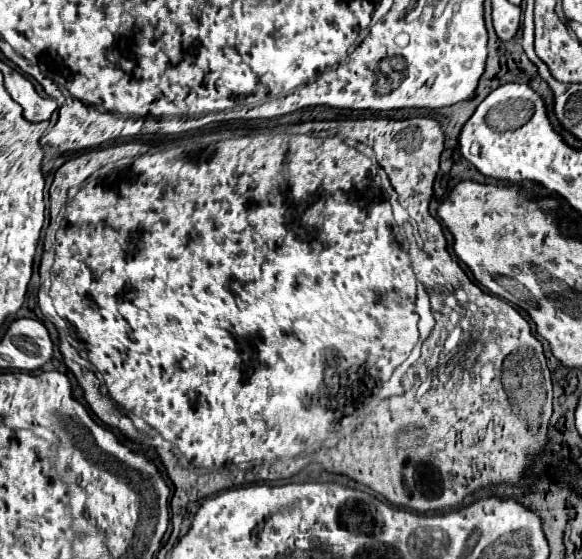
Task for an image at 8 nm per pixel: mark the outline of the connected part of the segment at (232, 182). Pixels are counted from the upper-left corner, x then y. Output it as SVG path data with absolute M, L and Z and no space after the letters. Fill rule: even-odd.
M382 117L350 121L352 122L353 129L347 129L345 135L347 135L347 139L353 140L341 141L341 138L336 134L336 130L339 130L338 128L340 127L337 127L337 129L322 130L322 121L317 120L293 125L280 125L272 129L249 129L249 132L245 128L241 128L241 132L240 129L236 129L236 131L231 129L217 129L210 133L212 135L211 142L209 142L207 137L201 135L198 137L178 139L159 145L133 141L127 143L127 145L96 149L98 151L93 150L91 153L83 153L83 155L79 155L79 157L69 159L69 161L67 161L65 165L61 165L61 167L57 169L57 173L55 173L53 185L51 185L51 189L49 189L49 197L51 197L51 199L49 199L49 201L51 201L50 223L47 227L47 233L45 233L43 259L41 259L41 267L39 267L39 273L41 273L39 307L41 307L43 315L45 315L51 323L57 325L57 329L59 329L59 339L61 339L63 361L65 361L65 365L75 373L79 385L81 385L83 391L85 391L85 399L87 399L89 407L93 409L93 413L95 413L105 425L117 427L117 429L119 429L121 433L125 433L127 437L154 447L155 450L157 449L157 453L161 455L161 461L163 461L163 465L165 465L165 469L167 469L171 481L175 483L175 495L173 495L173 499L171 499L175 529L173 529L173 533L171 533L171 543L175 543L175 539L177 539L177 535L179 535L179 523L181 523L181 519L183 519L183 515L185 515L185 509L187 509L189 501L207 498L209 495L217 493L217 489L229 489L227 485L243 485L243 483L261 481L261 469L267 469L267 465L273 463L273 461L275 461L273 481L275 481L275 479L289 479L289 477L293 477L295 473L299 473L303 467L309 465L309 463L307 463L307 455L305 455L305 457L297 457L297 455L301 455L303 451L309 451L309 449L313 451L315 447L319 447L319 445L321 445L325 439L329 439L329 437L343 437L343 461L339 461L339 457L335 457L335 475L343 475L343 477L349 477L349 479L353 479L353 481L357 481L357 483L361 483L361 485L367 485L367 487L371 487L373 491L377 491L379 495L383 495L389 503L393 503L393 505L397 505L397 507L405 507L405 509L417 511L417 513L435 513L435 511L443 511L443 509L455 509L455 507L459 507L459 505L463 503L463 499L465 499L467 495L471 495L471 493L475 493L475 491L479 491L479 489L483 489L483 487L489 487L489 485L507 483L507 485L521 487L519 481L527 481L527 479L529 479L529 471L531 471L533 465L535 465L535 457L539 457L539 455L545 453L545 447L547 447L547 441L549 441L549 421L551 421L551 415L553 415L553 385L551 385L549 367L547 367L547 363L545 363L543 347L541 347L541 343L533 337L531 327L529 327L529 321L527 321L513 305L509 305L505 299L497 299L495 295L483 293L481 287L477 287L477 283L473 283L471 277L465 275L465 271L459 267L459 263L447 253L447 241L445 241L445 237L443 237L443 227L441 227L441 223L439 223L435 217L431 217L431 213L429 213L429 203L431 203L431 199L433 199L433 183L435 183L437 171L439 171L439 157L441 157L441 153L443 153L445 133L441 131L439 123L437 123L435 119L429 119L429 117L411 117L411 119L405 119L405 121L393 121L393 119L384 119ZM356 143L365 143L365 145L369 145L369 147L373 149L375 157L377 157L377 161L379 161L378 170L382 168L385 173L387 173L387 177L389 177L393 189L399 193L399 203L403 205L404 211L409 211L409 219L404 222L402 226L399 227L397 223L395 223L395 219L393 219L389 195L385 193L385 189L383 189L383 185L381 185L381 177L379 177L379 173L377 173L377 167L373 165L373 161L371 161L369 157L365 157L361 151L355 149ZM423 307L427 307L427 311L429 311L429 315L431 315L431 331L429 331L427 341L421 341L421 315L419 315L419 313L421 313ZM519 349L533 349L535 357L527 357L525 377L515 377L515 385L511 385L511 389L507 389L507 387L505 387L507 379L505 379L505 373L503 373L503 371L505 371L505 369L503 369L505 357L511 355L513 351L519 351ZM243 351L247 351L247 353L251 355L251 367L253 367L255 371L253 371L253 369L247 369L247 357L241 357ZM415 351L417 351L417 357L415 357L415 359L409 363L409 367L407 367L405 363L411 359L411 355L413 355ZM319 389L323 389L323 397L327 397L327 405L331 405L335 411L329 409L327 405L323 405L323 403L317 399ZM123 409L129 409L133 415L141 417L147 425L153 427L152 431L155 429L156 434L154 436L148 436L141 433L141 431L133 425L133 421L131 421L125 413L122 413ZM171 443L177 445L177 449L179 449L179 451L183 453L183 457L189 461L187 465L183 466L179 463L179 457L175 455L176 452L173 453Z

